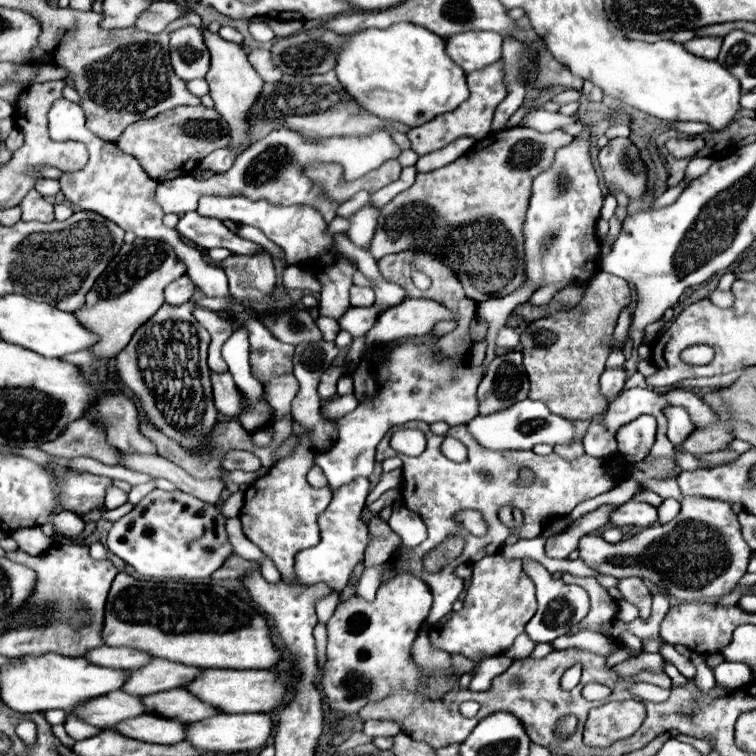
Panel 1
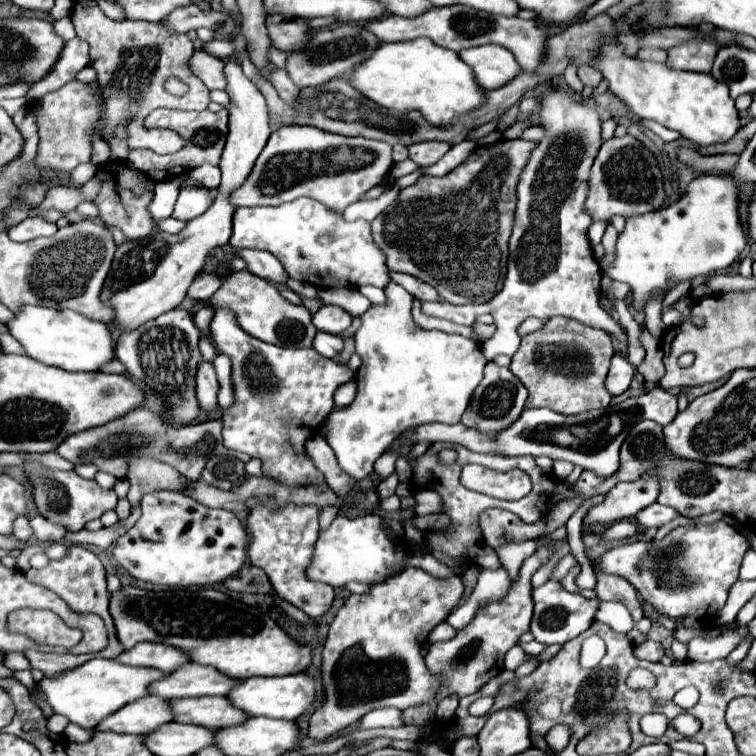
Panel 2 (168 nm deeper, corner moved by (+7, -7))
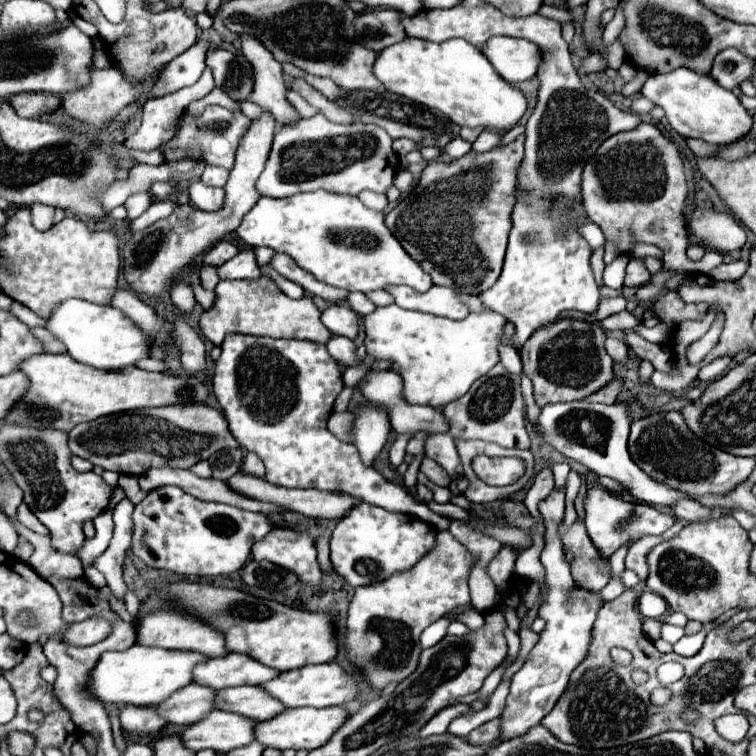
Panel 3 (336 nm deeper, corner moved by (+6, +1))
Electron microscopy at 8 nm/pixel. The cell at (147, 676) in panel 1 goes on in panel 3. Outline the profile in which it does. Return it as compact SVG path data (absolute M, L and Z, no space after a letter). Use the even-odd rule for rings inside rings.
M230 653L226 657L196 665L194 681L202 681L202 685L214 689L226 689L236 685L252 685L250 679L274 679L278 673L280 671L266 667L248 655Z

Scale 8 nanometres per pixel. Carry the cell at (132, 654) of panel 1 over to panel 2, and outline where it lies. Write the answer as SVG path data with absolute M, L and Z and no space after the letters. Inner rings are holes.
M137 643L131 651L123 651L115 659L117 663L125 663L129 667L153 667L165 673L171 673L179 665L187 663L179 649L163 643Z

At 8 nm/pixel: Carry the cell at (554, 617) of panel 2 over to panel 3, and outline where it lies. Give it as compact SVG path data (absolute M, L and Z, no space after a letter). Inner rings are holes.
M552 491L546 499L538 503L538 511L546 521L546 545L540 555L542 565L546 567L548 597L540 605L538 615L546 621L546 629L540 633L538 645L530 651L522 669L512 677L510 693L506 698L506 709L502 713L502 739L512 739L524 735L530 727L538 725L546 713L552 711L560 695L566 691L570 673L578 663L588 655L592 627L596 615L602 607L602 601L596 593L578 587L570 575L570 565L564 559L562 543L558 539L558 523L564 517L564 491Z

